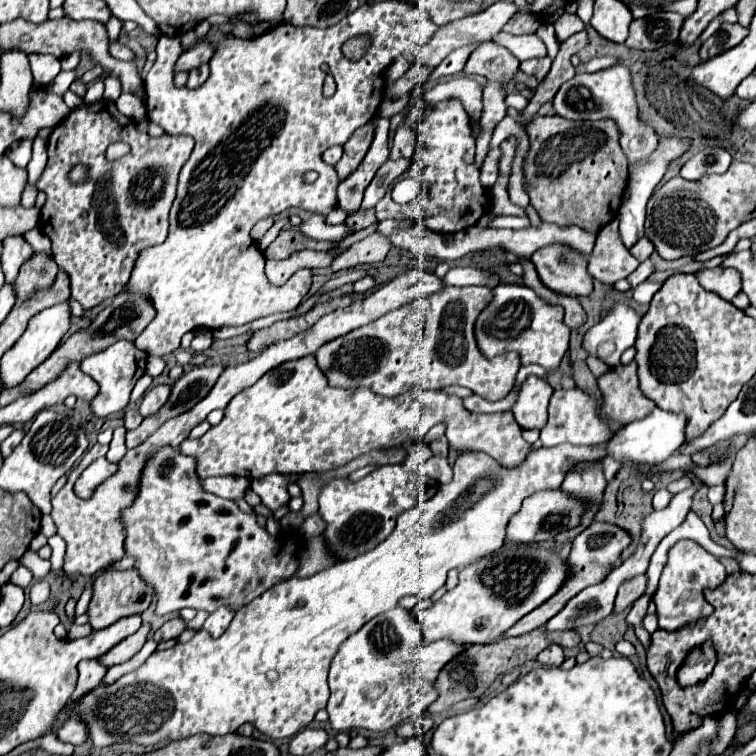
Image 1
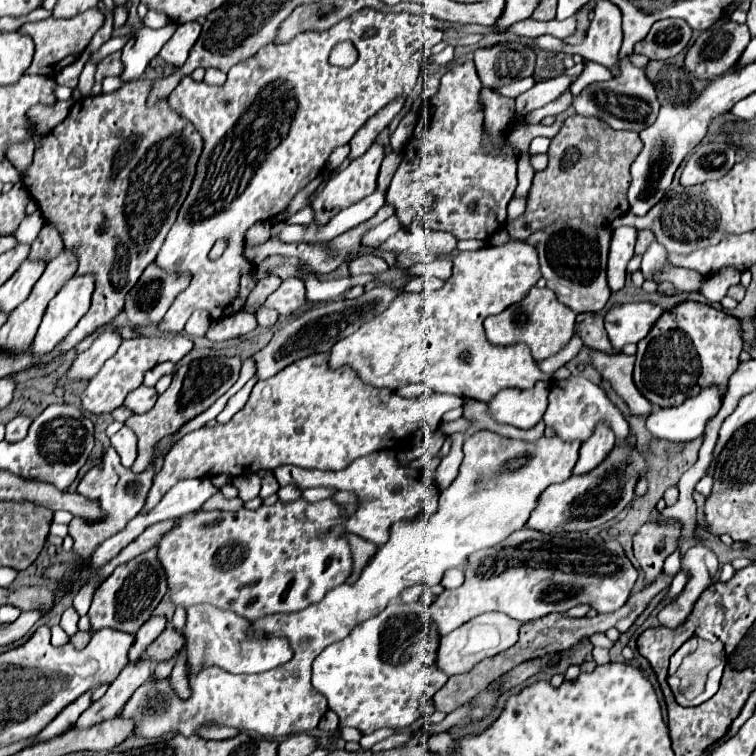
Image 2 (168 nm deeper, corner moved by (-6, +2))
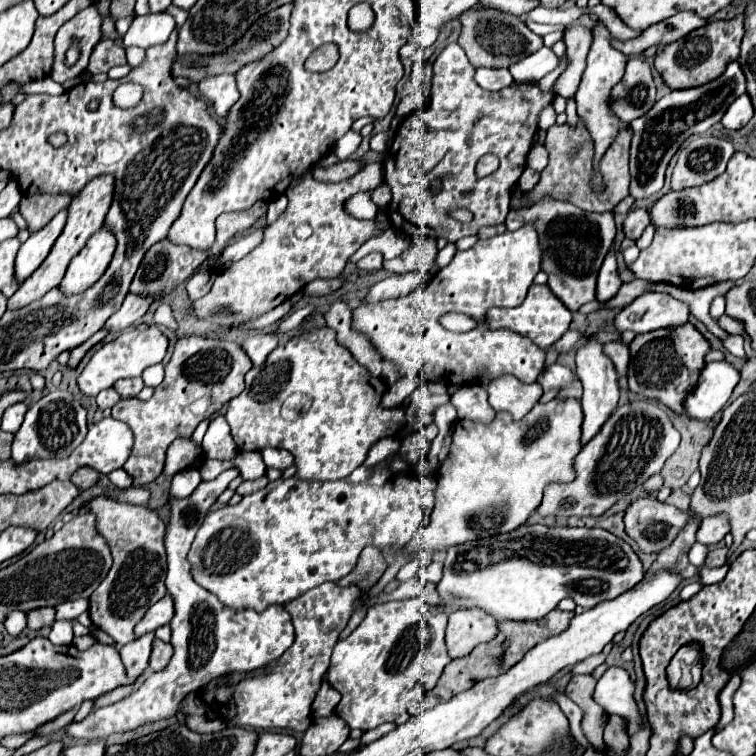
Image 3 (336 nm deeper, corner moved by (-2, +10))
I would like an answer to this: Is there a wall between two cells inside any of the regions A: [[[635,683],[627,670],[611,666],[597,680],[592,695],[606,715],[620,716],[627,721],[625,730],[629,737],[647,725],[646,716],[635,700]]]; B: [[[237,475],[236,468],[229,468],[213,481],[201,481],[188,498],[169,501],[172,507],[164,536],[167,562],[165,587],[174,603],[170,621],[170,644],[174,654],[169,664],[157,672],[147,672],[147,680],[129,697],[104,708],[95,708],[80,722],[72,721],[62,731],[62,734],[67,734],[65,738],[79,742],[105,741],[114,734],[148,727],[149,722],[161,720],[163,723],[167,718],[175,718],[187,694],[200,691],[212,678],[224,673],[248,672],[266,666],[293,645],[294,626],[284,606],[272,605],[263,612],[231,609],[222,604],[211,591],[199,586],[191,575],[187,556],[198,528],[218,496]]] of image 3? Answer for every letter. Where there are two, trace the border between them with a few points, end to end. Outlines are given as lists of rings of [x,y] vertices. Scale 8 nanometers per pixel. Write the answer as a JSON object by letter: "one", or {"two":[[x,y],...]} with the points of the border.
{"A":"one","B":"one"}

